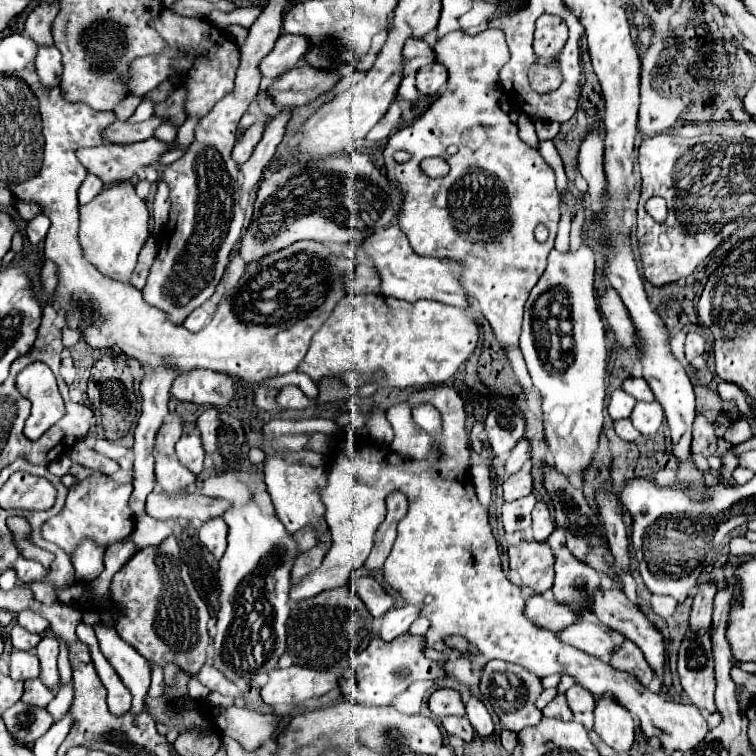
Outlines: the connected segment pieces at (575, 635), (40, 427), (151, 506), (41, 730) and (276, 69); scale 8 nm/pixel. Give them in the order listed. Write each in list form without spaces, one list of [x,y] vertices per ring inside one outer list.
[[[578,620],[570,624],[566,630],[556,632],[556,636],[564,642],[570,644],[590,656],[610,656],[612,650],[616,650],[616,644],[612,642],[610,634],[604,632],[598,624],[588,622],[588,620]]]
[[[32,362],[18,374],[16,386],[20,394],[32,402],[32,414],[26,420],[24,434],[36,440],[64,416],[64,406],[58,406],[56,378],[46,364]]]
[[[152,492],[146,500],[146,514],[158,520],[210,520],[222,516],[230,508],[228,500],[206,498],[202,494],[178,494],[166,496]]]
[[[16,702],[12,708],[8,708],[2,714],[2,720],[8,732],[24,746],[34,744],[34,740],[46,734],[48,728],[52,726],[52,716],[46,710],[28,706],[24,702]]]
[[[282,34],[274,50],[260,64],[262,76],[269,81],[275,80],[286,70],[298,66],[302,62],[304,52],[306,52],[306,38],[296,34]]]

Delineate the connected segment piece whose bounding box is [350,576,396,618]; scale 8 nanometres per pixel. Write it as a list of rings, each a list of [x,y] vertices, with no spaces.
[[[370,576],[350,578],[350,588],[364,602],[364,606],[368,608],[368,612],[374,618],[384,616],[394,606],[394,602],[396,602],[396,596],[386,594],[386,590]]]

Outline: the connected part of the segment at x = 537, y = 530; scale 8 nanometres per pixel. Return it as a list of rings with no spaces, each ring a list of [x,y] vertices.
[[[538,500],[536,506],[534,506],[532,530],[534,530],[534,540],[538,540],[538,542],[546,542],[546,538],[554,530],[554,520],[552,520],[552,516],[548,512],[548,506],[542,500]]]

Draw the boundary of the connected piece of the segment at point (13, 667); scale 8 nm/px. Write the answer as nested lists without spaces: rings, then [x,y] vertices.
[[[14,650],[10,656],[10,676],[12,680],[30,680],[38,678],[40,674],[40,664],[34,652],[20,652]]]

